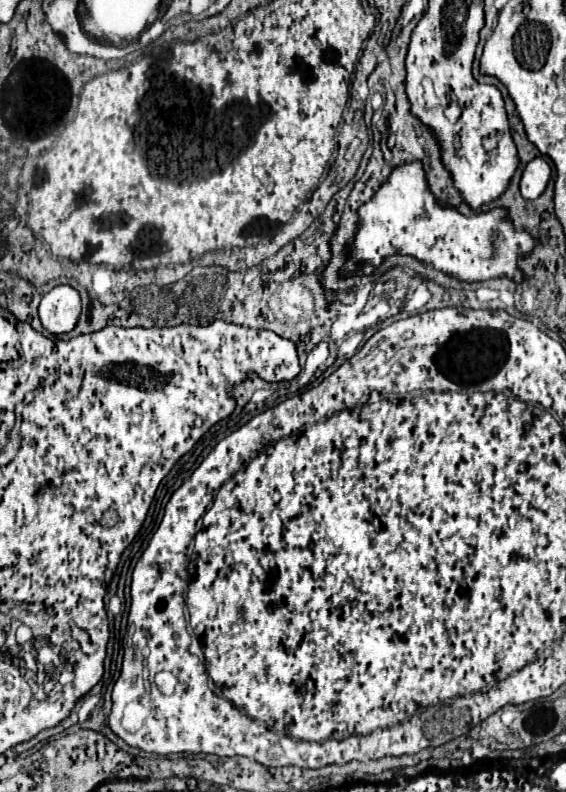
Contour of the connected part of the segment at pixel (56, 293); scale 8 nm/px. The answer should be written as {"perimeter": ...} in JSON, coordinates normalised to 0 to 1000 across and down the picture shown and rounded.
{"perimeter":[[[102,360],[71,380],[71,405],[92,423],[120,420],[141,400],[141,372],[124,360]]]}

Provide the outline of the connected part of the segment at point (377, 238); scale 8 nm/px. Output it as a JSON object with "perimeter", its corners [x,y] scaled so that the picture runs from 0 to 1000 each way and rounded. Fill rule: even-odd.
{"perimeter":[[[739,203],[700,211],[689,218],[686,231],[678,231],[661,249],[633,264],[636,289],[622,309],[622,327],[608,335],[608,347],[657,345],[678,324],[693,319],[731,322],[756,335],[802,347],[816,355],[859,355],[869,350],[905,350],[922,352],[912,337],[919,319],[936,319],[943,302],[933,294],[912,292],[894,277],[890,264],[873,264],[841,271],[813,271],[806,264],[781,264],[770,259],[763,244],[756,241],[749,213]],[[869,294],[880,297],[876,312],[869,314]]]}

